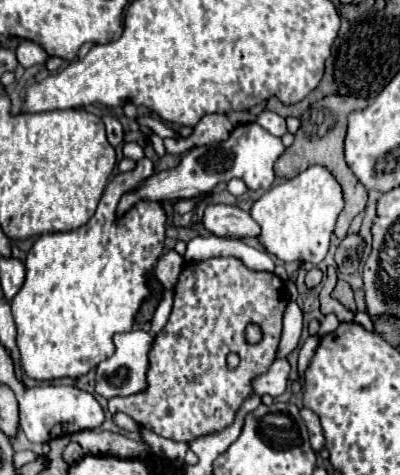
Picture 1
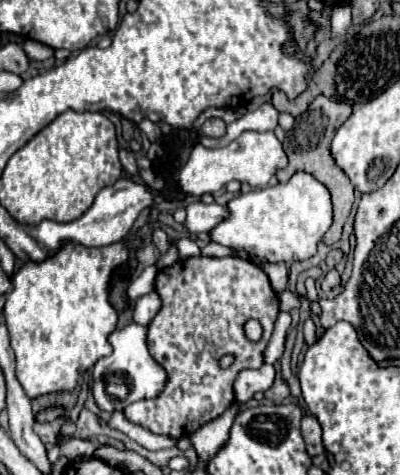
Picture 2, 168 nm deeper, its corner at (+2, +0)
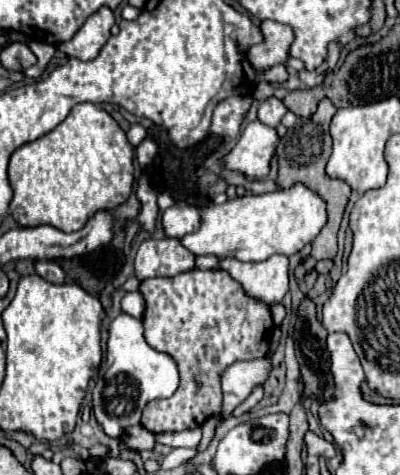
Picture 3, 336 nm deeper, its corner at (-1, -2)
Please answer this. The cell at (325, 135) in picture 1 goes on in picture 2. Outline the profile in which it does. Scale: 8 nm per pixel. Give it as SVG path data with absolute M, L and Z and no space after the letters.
M317 96L317 98L311 102L307 114L299 118L301 122L297 120L295 128L291 130L291 134L287 132L287 138L285 138L285 142L283 142L283 148L285 148L285 154L287 154L287 158L289 158L289 164L287 164L287 168L283 168L283 170L277 172L279 182L287 182L297 170L305 170L305 172L313 174L319 182L323 182L323 184L329 188L331 198L333 198L333 214L335 214L335 216L333 216L333 226L327 230L327 234L325 234L325 238L323 238L323 242L325 242L327 246L333 246L333 244L339 242L343 224L345 224L345 220L347 220L347 216L349 216L349 212L351 212L351 208L353 208L353 200L355 200L355 194L353 194L355 188L353 188L351 180L345 176L345 172L341 172L341 168L337 168L337 164L335 164L335 160L333 160L331 152L329 152L329 144L331 144L331 140L333 140L333 136L335 136L335 130L337 130L351 114L353 114L353 108L351 108L349 104L341 104L341 102L329 100L329 98L325 98L325 96Z

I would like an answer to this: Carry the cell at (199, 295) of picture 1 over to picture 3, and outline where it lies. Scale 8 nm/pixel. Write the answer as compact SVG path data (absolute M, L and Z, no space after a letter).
M188 270L172 278L148 278L140 284L146 310L142 316L146 342L170 354L180 370L180 386L170 398L148 402L142 426L150 432L198 428L222 408L220 374L238 360L264 358L270 348L270 308L250 298L224 270Z

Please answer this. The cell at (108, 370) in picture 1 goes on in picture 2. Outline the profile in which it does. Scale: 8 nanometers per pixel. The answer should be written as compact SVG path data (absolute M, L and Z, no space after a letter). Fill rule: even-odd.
M129 324L125 328L117 328L109 336L109 342L113 346L113 354L107 358L101 358L93 370L93 396L97 406L101 410L113 412L113 410L123 410L131 402L137 402L143 398L155 398L163 390L167 378L165 378L165 370L147 352L147 328L141 324ZM111 384L125 386L127 394L123 398L109 394L107 388Z

